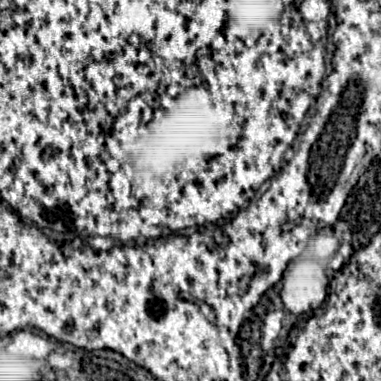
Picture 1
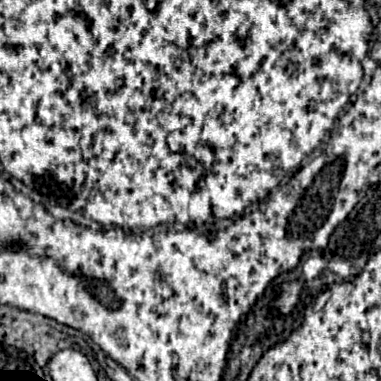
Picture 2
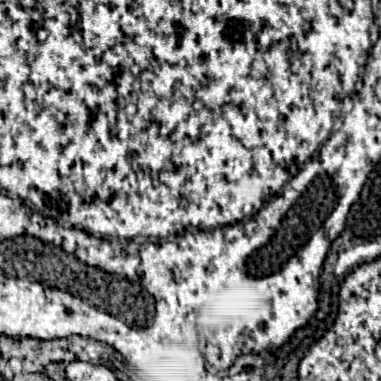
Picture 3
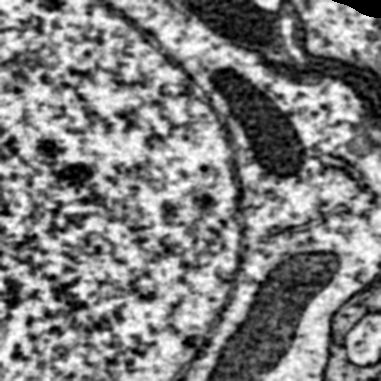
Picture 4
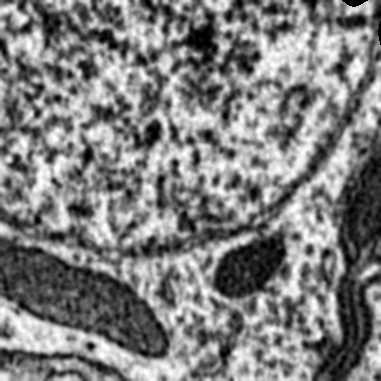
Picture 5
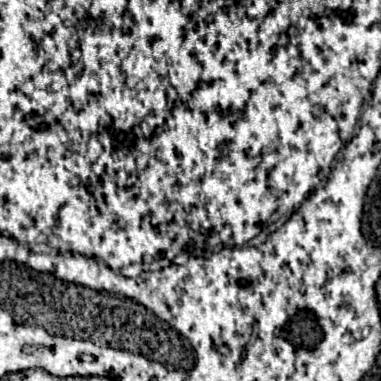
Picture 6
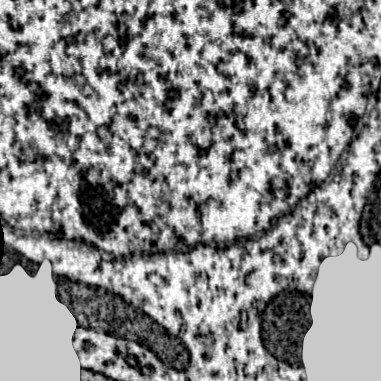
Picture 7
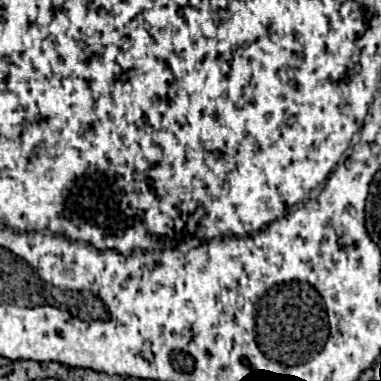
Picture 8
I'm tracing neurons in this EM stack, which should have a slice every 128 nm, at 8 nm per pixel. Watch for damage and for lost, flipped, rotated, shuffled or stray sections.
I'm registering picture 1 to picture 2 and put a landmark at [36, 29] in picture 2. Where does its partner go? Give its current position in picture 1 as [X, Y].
[11, 70]

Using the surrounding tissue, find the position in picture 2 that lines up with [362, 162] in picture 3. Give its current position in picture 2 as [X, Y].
[353, 186]

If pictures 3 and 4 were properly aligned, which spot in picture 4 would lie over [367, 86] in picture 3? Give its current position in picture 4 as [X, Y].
[117, 11]

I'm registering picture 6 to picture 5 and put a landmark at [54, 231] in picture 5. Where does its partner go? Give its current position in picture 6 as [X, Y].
[67, 248]

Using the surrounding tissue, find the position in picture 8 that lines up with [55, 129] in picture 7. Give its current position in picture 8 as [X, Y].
[50, 126]

